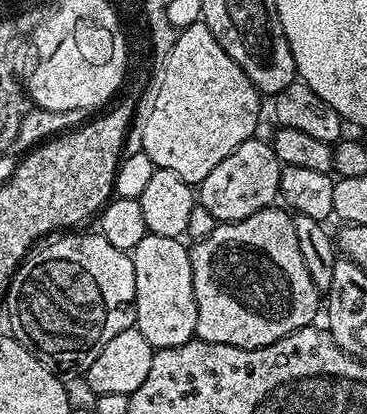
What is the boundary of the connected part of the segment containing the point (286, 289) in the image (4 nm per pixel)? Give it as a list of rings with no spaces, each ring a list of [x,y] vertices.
[[[273,205],[258,213],[250,213],[250,217],[242,221],[217,222],[206,238],[197,239],[191,244],[188,256],[196,298],[195,338],[242,349],[258,349],[298,329],[313,326],[315,319],[312,318],[316,310],[322,307],[322,293],[314,281],[310,281],[306,261],[302,261],[302,249],[298,249],[292,215],[278,208]]]

